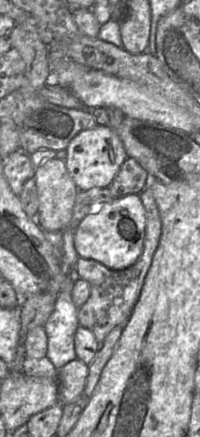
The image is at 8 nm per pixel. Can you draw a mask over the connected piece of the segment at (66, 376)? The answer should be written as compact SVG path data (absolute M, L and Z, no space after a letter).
M79 359L65 364L57 372L59 386L59 403L72 403L85 388L88 376L88 365Z

